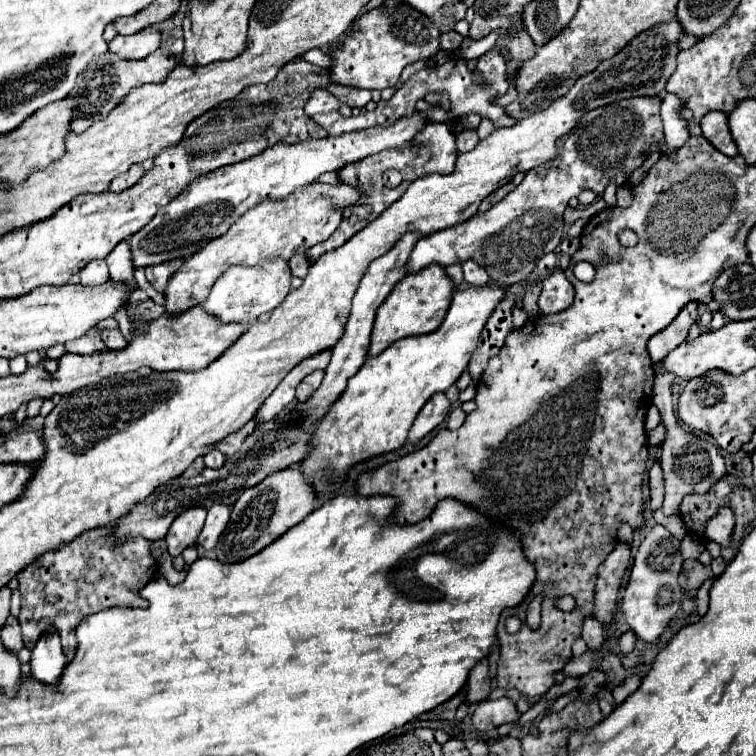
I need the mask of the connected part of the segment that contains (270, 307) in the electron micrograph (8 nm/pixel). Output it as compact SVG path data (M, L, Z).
M284 259L262 261L256 267L236 265L236 267L228 269L228 273L224 273L224 277L220 277L220 281L216 281L216 285L210 291L208 301L204 301L202 307L208 309L208 313L212 313L214 317L218 317L224 323L250 325L262 313L274 311L286 299L286 295L290 293L290 281L292 281L290 265Z

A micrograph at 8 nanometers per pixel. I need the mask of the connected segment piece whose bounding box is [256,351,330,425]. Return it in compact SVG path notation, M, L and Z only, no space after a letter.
M330 351L328 353L318 353L316 357L308 357L304 359L300 365L296 365L286 377L284 381L274 389L274 393L264 401L264 405L258 409L258 415L256 415L256 425L262 425L262 423L268 423L272 421L278 413L282 413L292 401L294 401L294 389L296 385L312 371L316 369L326 369L330 363Z

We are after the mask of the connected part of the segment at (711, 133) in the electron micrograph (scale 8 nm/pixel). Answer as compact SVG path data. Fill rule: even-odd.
M712 111L712 113L706 113L706 117L700 121L700 127L702 127L702 135L724 155L728 157L734 157L738 155L738 149L736 149L736 143L730 135L730 129L728 129L728 117L726 113L720 113L720 111Z

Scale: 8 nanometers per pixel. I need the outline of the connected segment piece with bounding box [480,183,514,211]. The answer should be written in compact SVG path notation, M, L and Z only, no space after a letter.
M508 183L508 185L504 185L504 187L500 187L500 189L496 189L492 195L488 195L484 201L482 201L482 205L480 205L480 211L488 211L494 203L498 203L504 195L508 195L510 191L514 189L514 183Z

